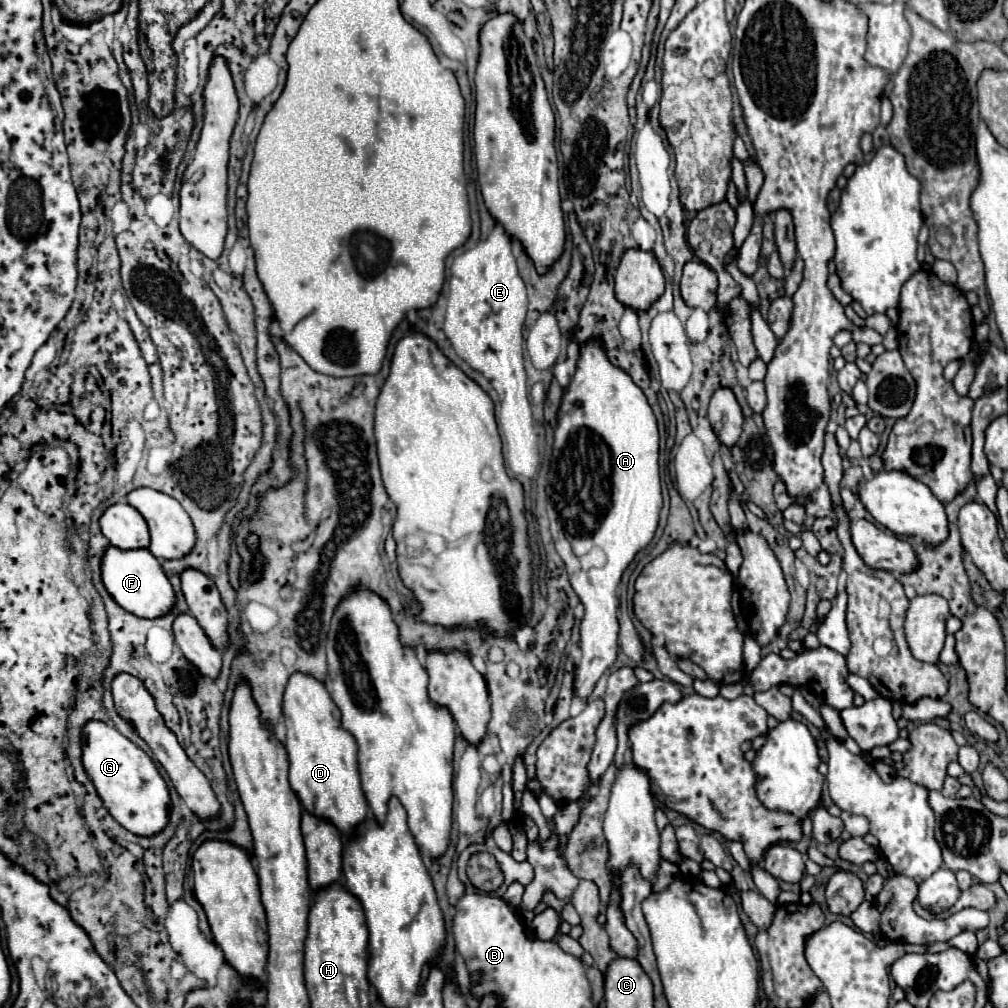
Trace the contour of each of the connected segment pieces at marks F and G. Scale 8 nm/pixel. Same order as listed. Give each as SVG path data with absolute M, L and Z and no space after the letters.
M109 545L101 557L101 579L109 595L129 613L145 619L155 619L165 615L173 603L175 603L175 593L165 577L161 563L151 555L149 549L133 549L133 551L123 551L113 545Z
M87 721L83 727L83 767L111 817L135 835L155 835L169 821L169 791L151 757L113 725Z

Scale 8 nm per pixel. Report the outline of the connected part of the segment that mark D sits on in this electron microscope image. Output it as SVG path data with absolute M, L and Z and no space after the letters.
M293 673L283 697L283 715L287 723L285 749L289 755L289 783L293 791L309 813L329 817L341 833L349 833L361 817L367 817L367 801L363 793L359 799L357 741L341 727L341 713L325 683L309 673Z

